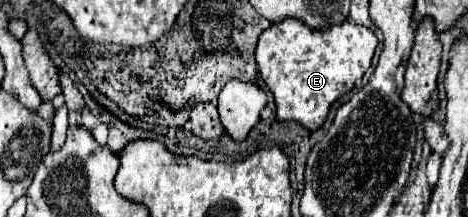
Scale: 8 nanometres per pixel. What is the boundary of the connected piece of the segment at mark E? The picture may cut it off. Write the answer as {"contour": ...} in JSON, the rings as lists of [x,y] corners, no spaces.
{"contour":[[[289,17],[265,29],[259,37],[255,59],[265,85],[275,97],[277,121],[297,121],[305,129],[317,131],[325,123],[331,105],[349,93],[371,67],[375,47],[377,37],[371,29],[347,21],[317,31]]]}

